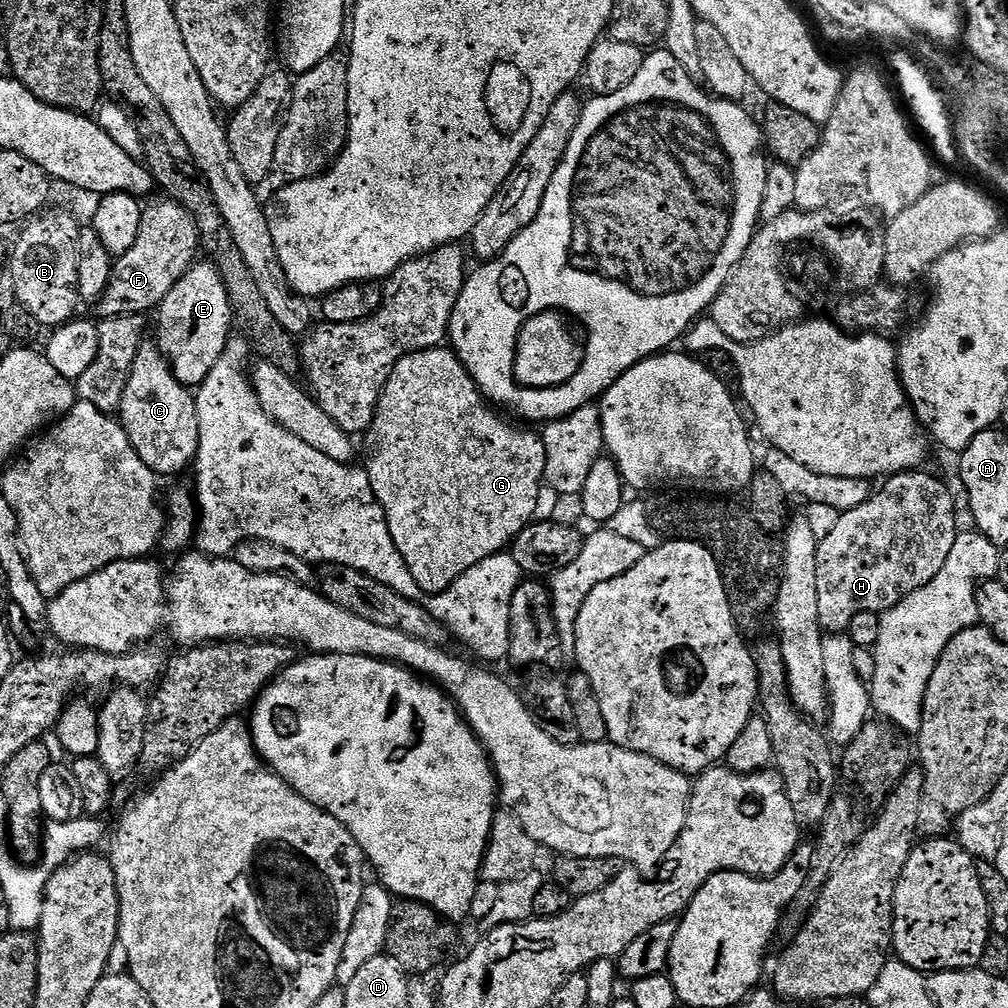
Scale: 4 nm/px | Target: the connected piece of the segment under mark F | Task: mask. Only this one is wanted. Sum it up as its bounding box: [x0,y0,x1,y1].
[99,210,201,319]

